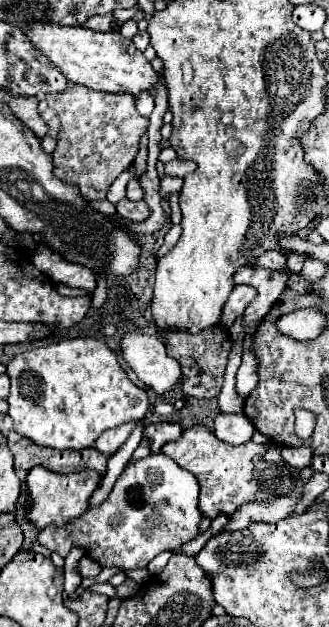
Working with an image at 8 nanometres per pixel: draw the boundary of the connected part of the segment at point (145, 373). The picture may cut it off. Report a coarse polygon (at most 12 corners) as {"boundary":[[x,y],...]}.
{"boundary":[[121,335],[123,357],[157,395],[181,383],[181,365],[157,335]]}

